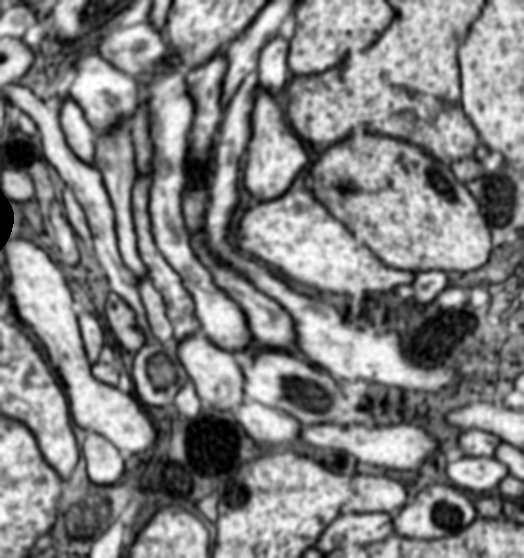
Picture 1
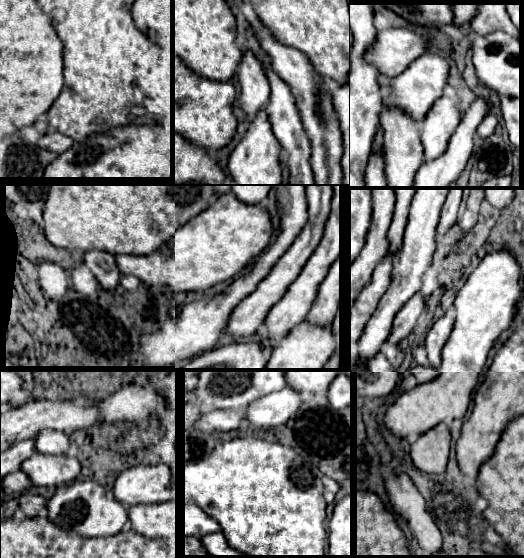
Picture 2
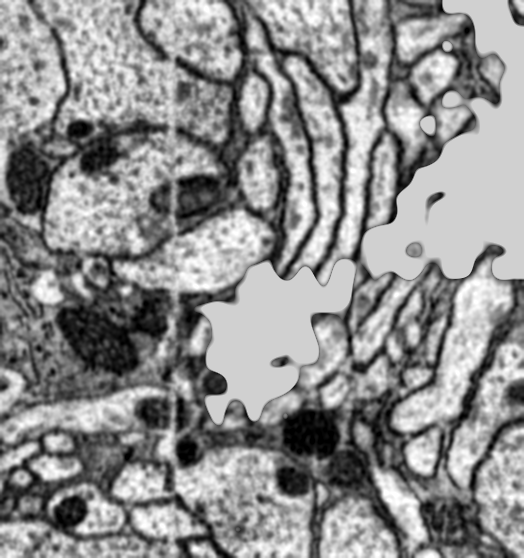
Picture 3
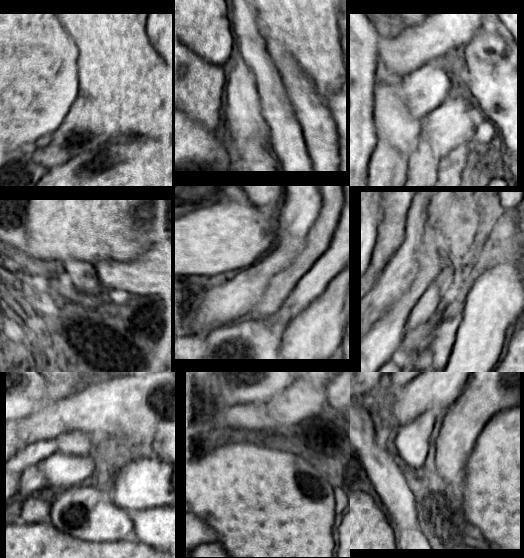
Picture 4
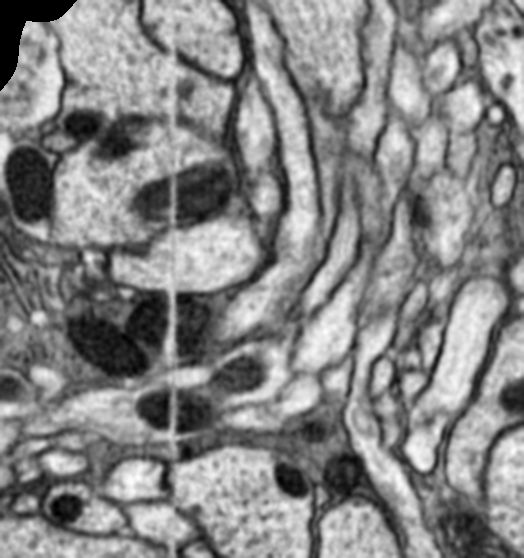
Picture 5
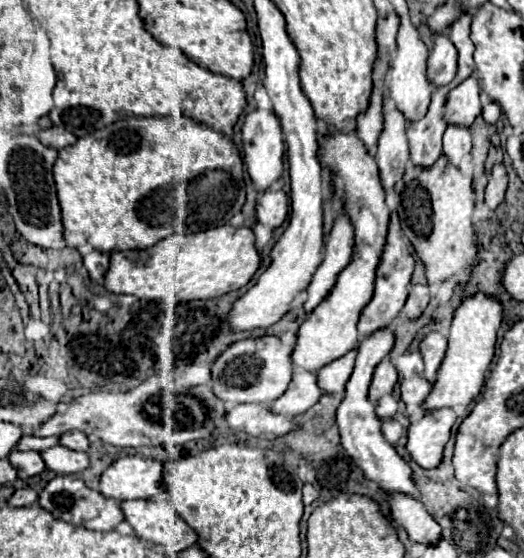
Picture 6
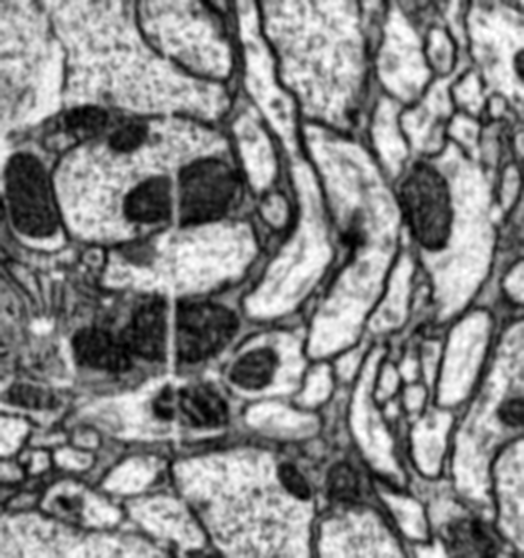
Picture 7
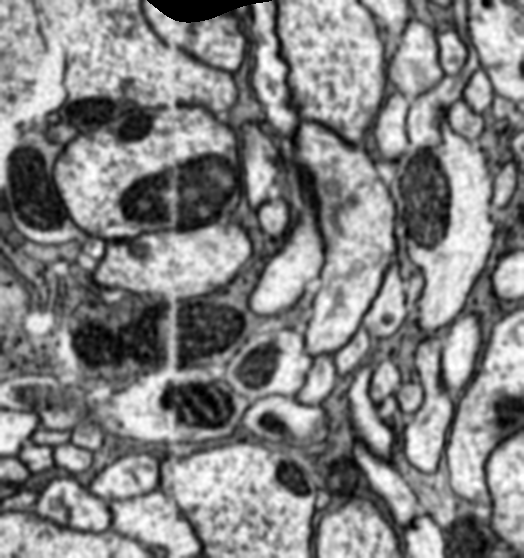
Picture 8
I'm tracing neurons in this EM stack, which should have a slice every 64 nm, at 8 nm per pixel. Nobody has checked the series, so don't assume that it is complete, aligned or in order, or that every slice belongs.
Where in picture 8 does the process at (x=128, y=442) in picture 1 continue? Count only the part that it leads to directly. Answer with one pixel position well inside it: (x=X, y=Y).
(x=464, y=340)

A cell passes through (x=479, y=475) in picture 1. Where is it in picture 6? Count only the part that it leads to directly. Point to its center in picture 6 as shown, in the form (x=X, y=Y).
(x=62, y=460)

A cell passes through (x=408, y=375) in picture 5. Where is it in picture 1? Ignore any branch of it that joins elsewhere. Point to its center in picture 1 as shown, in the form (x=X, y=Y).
(x=106, y=373)

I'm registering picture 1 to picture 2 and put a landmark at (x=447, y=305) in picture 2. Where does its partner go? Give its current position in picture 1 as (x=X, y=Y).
(x=83, y=304)

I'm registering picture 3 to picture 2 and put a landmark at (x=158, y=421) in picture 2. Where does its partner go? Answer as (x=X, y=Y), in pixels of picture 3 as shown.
(x=158, y=422)

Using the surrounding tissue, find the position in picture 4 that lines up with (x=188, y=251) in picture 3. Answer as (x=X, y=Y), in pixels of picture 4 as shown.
(x=182, y=237)

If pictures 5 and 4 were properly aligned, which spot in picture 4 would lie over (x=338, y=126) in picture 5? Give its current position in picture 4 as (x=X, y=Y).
(x=327, y=115)

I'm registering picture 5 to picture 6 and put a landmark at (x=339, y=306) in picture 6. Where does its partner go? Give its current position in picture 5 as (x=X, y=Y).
(x=341, y=302)

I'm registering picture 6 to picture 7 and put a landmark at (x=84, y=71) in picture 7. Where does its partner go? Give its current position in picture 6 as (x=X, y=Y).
(x=75, y=65)

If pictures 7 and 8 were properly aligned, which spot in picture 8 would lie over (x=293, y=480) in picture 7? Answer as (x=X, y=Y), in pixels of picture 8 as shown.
(x=291, y=478)

